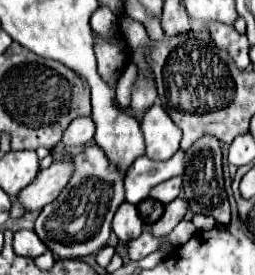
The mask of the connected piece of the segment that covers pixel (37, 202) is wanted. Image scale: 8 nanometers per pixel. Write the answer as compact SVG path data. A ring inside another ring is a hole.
M53 162L47 170L41 170L23 192L19 192L17 200L27 212L41 210L59 196L63 186L67 186L69 178L71 178L71 164Z

